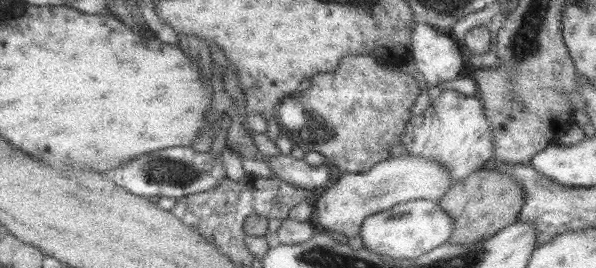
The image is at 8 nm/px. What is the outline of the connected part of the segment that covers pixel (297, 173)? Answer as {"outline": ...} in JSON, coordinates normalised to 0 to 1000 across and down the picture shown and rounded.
{"outline":[[[470,567],[458,582],[441,582],[441,601],[453,627],[461,664],[477,672],[487,690],[505,698],[529,720],[554,690],[557,616],[520,623],[508,593],[495,593]]]}

